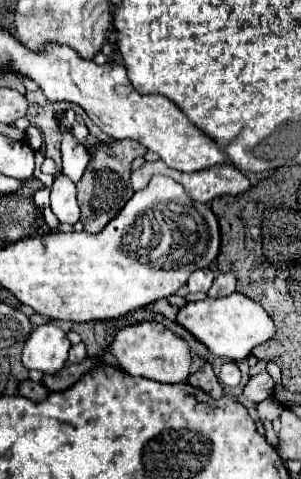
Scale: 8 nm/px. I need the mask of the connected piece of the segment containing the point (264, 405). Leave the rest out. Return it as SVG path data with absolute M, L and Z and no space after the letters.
M269 397L269 399L265 399L265 401L261 401L261 403L257 405L257 413L259 413L261 421L265 423L265 429L267 429L267 431L265 431L265 437L269 439L269 443L277 443L277 435L275 435L275 431L273 431L271 421L277 419L277 417L283 413L283 405L281 405L277 399Z

